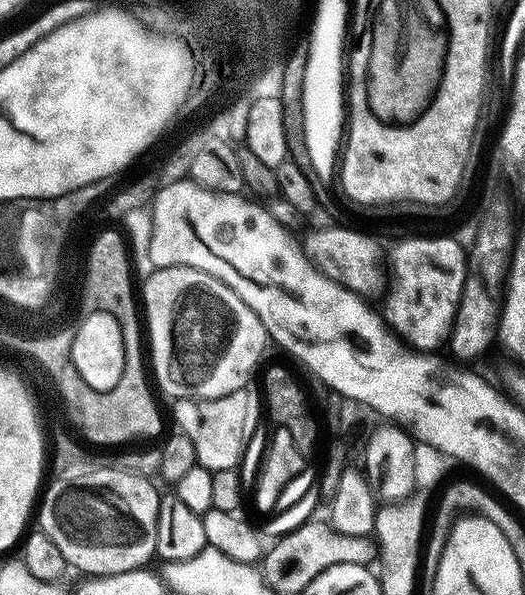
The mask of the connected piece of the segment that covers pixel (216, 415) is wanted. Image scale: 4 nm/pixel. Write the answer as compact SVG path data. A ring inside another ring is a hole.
M248 385L233 393L225 393L225 397L216 399L176 399L170 404L175 414L178 430L189 441L193 441L195 461L207 471L236 469L259 427L259 411L261 415L261 391L258 386Z

